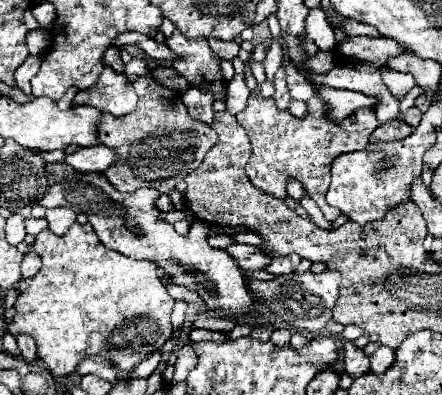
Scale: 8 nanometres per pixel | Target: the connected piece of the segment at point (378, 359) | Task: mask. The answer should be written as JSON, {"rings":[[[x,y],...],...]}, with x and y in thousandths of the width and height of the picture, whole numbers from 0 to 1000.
{"rings":[[[857,876],[844,896],[839,896],[839,942],[862,952],[876,942],[876,932],[885,932],[894,916],[894,886],[876,881],[876,876]]]}

